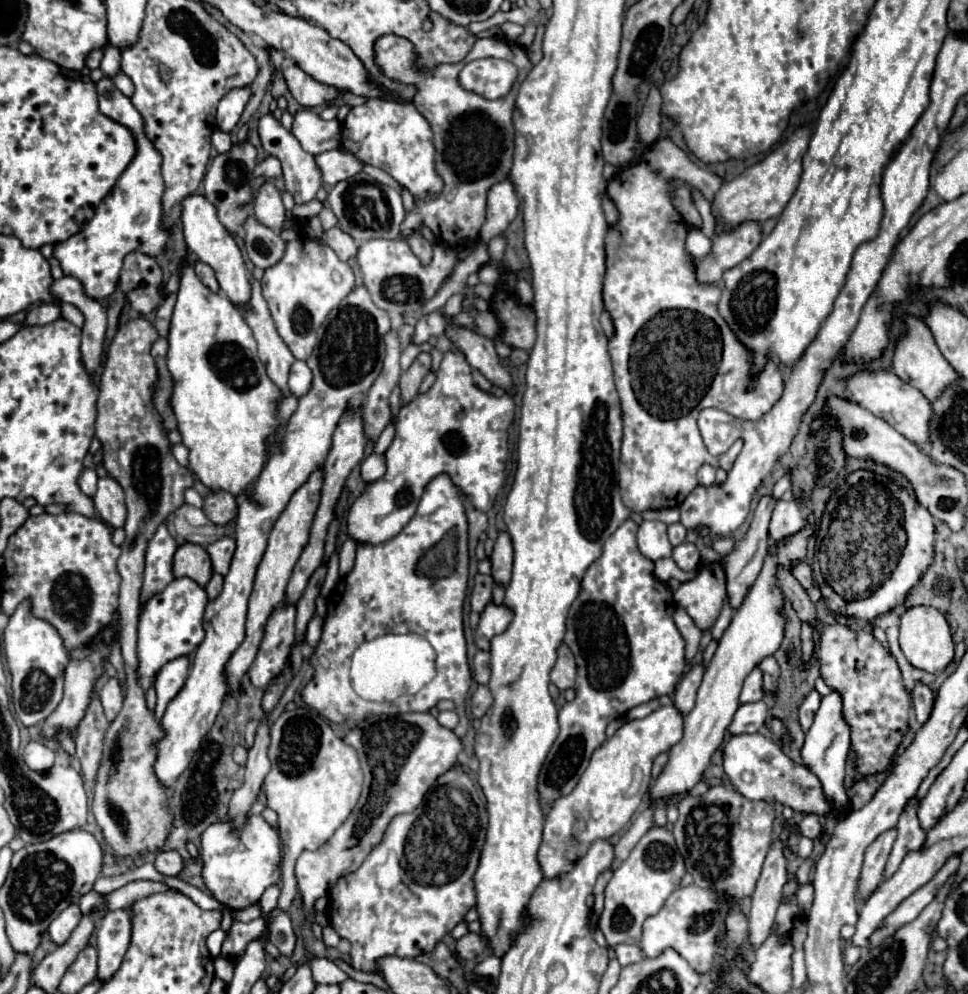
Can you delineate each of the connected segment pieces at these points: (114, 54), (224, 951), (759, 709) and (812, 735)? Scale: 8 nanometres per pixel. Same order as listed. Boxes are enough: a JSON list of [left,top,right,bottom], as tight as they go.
[[101,43,121,77],[221,919,265,959],[729,699,769,735],[801,691,851,845]]

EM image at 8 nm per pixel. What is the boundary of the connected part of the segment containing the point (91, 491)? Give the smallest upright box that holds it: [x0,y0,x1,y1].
[79,469,97,495]

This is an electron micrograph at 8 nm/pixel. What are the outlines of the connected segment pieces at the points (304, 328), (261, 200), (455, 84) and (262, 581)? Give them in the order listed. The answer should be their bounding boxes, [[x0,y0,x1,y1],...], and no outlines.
[[261,227,353,359],[255,181,287,231],[375,35,533,245],[227,469,323,695]]

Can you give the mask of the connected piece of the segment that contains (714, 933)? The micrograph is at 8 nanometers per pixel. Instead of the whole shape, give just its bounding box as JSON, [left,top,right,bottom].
[639,885,731,975]

